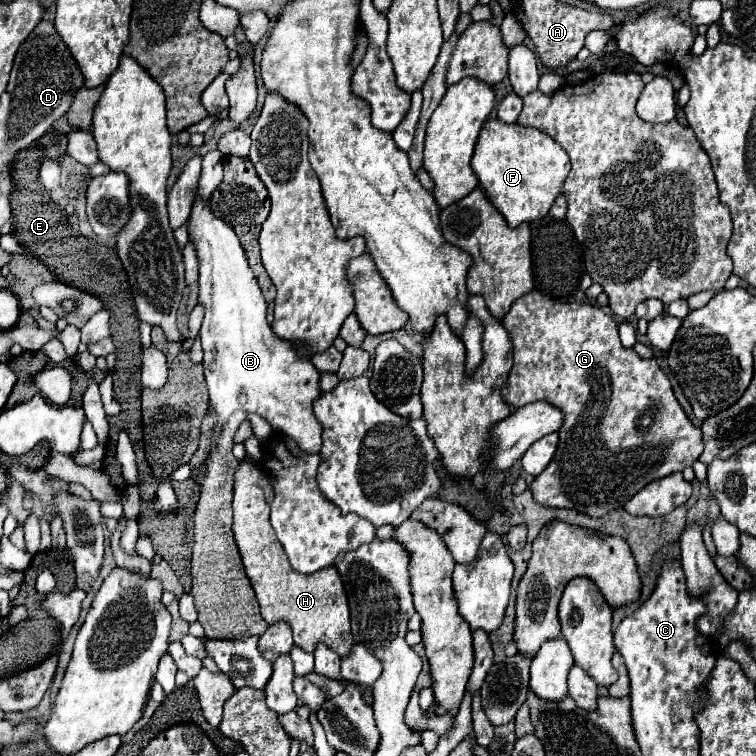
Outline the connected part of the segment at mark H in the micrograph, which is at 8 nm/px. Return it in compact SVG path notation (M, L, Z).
M242 460L238 474L234 474L234 500L232 500L232 534L242 556L244 570L252 582L256 598L260 602L262 618L268 624L286 620L294 632L294 644L306 652L314 652L320 642L330 646L336 654L346 656L354 644L350 632L348 600L342 592L342 580L338 570L322 568L314 574L300 574L290 568L284 548L280 546L274 528L270 524L270 502L274 498L270 478L248 460Z

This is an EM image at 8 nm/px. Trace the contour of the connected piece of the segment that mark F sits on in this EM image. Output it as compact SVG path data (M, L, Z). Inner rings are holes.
M488 120L474 148L472 170L492 204L502 212L508 226L514 228L522 222L542 220L548 214L570 172L570 158L552 136L536 128Z

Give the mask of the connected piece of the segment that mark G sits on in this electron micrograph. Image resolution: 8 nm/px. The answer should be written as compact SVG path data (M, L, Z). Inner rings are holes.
M532 290L510 308L502 324L514 344L514 366L502 386L502 400L512 408L544 400L564 414L558 452L532 482L532 494L538 504L602 516L622 508L648 482L672 472L682 472L698 460L704 448L702 432L684 414L668 376L656 360L644 360L632 348L624 348L616 322L598 306L588 302L560 302Z

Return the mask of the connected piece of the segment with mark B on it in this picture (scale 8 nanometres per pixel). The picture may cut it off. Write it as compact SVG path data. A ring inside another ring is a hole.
M198 190L194 194L192 214L186 226L188 226L190 244L194 246L196 258L198 258L198 304L204 308L204 318L200 326L200 340L204 350L202 364L204 364L204 376L208 384L208 412L214 416L214 426L210 432L210 448L204 462L192 468L192 476L190 476L192 482L198 488L202 488L202 480L206 476L206 462L210 460L210 452L214 452L214 444L218 442L218 436L222 434L222 426L238 410L254 412L262 416L276 432L290 436L298 444L298 448L310 454L318 454L322 444L322 426L312 412L312 402L320 396L320 390L318 390L320 372L312 366L310 360L296 358L292 346L274 336L270 324L266 322L266 302L262 298L256 276L252 274L248 266L244 248L238 236L222 220L218 220L218 216L214 216L210 202L202 200Z

